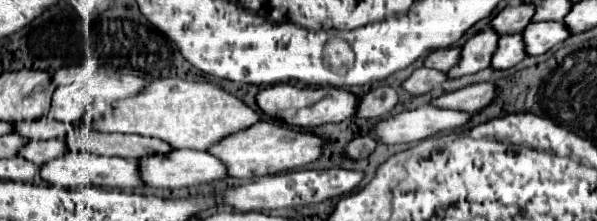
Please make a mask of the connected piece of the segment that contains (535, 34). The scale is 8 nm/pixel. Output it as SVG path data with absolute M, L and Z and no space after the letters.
M540 21L540 23L530 23L522 35L524 35L528 55L542 55L550 47L566 41L570 37L570 31L564 23Z

